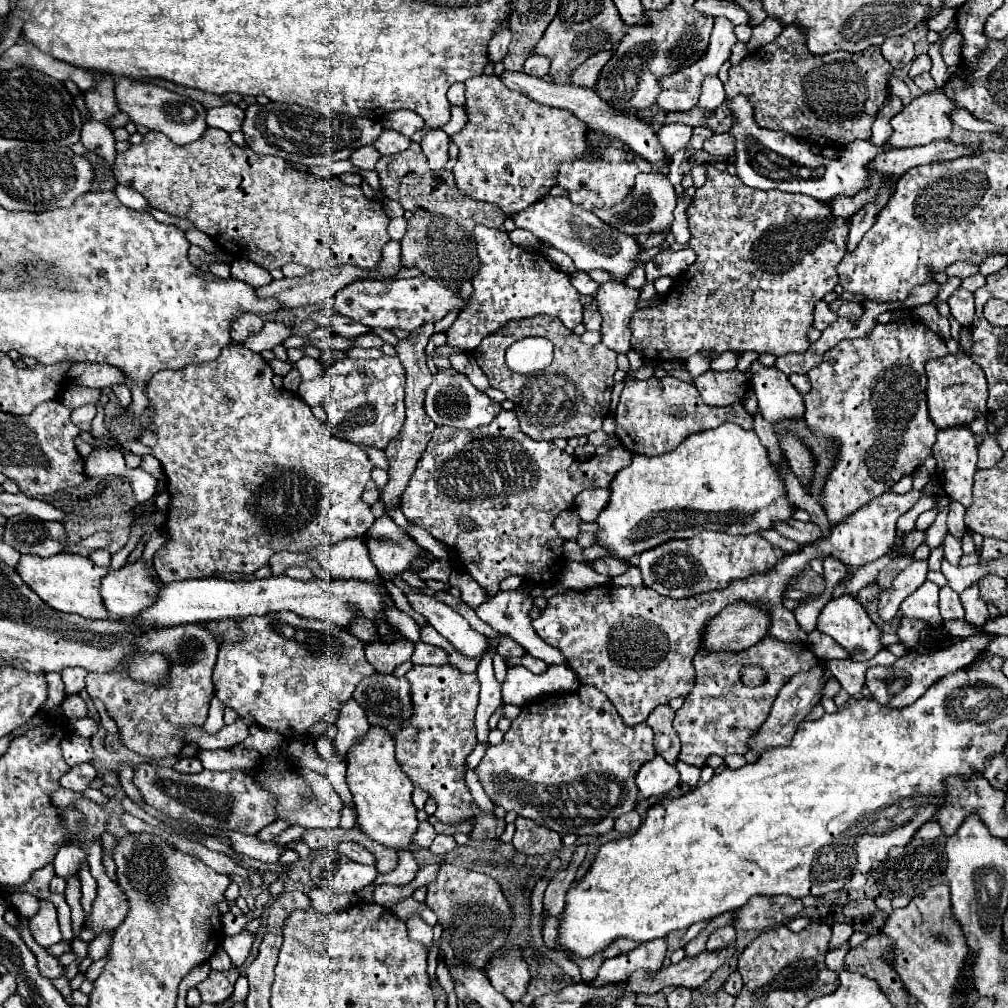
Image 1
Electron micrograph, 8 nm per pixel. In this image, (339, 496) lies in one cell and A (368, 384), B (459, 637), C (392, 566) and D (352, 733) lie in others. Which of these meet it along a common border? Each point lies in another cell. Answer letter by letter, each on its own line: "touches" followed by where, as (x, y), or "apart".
A: touches (338, 437)
B: apart
C: touches (369, 526)
D: apart

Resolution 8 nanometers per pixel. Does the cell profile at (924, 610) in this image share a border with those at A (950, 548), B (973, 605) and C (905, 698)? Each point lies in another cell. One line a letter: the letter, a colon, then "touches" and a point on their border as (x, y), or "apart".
A: apart
B: apart
C: apart

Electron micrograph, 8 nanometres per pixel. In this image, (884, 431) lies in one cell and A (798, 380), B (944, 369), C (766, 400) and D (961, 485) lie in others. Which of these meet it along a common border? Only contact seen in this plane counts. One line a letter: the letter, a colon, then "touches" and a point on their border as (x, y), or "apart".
A: touches (810, 385)
B: touches (926, 389)
C: touches (804, 406)
D: touches (934, 443)

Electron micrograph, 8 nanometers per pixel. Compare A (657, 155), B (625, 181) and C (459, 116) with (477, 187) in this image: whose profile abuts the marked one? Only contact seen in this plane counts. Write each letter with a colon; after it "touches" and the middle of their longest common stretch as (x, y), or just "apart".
A: touches (543, 103)
B: touches (562, 163)
C: touches (464, 125)

